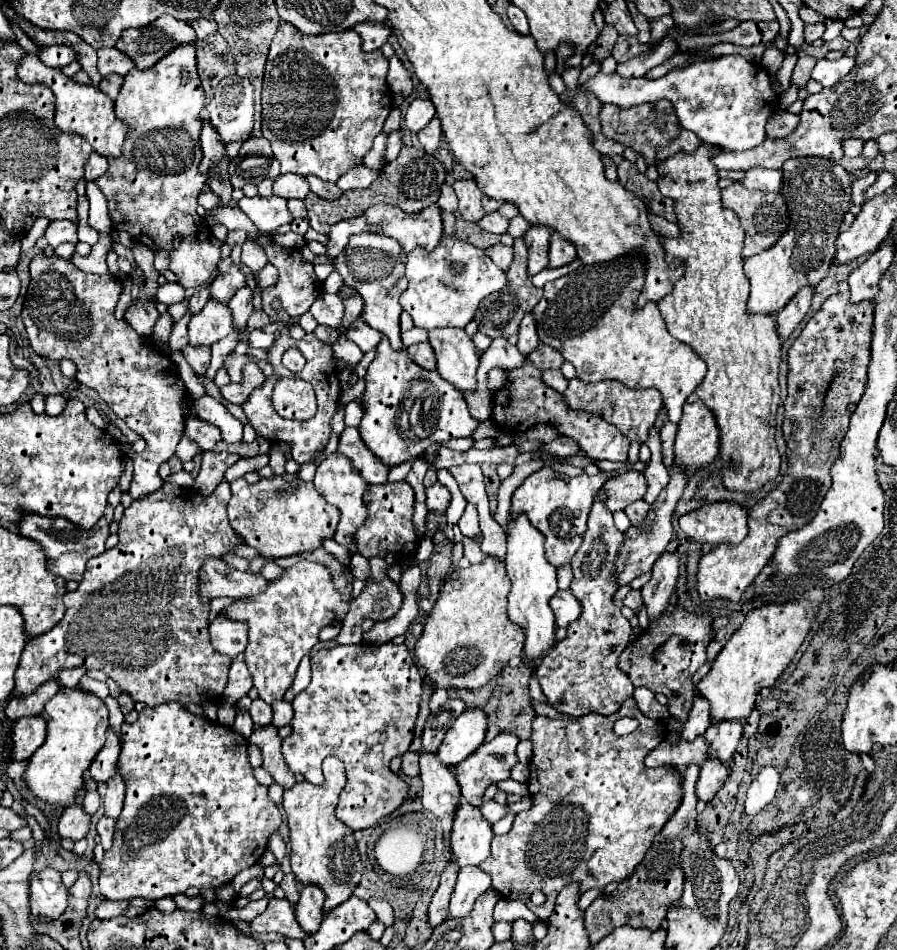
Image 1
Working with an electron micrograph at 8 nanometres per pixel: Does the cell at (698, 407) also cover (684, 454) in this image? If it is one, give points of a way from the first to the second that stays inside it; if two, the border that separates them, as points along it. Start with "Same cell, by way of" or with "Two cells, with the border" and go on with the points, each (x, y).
Same cell, by way of (690, 431)

